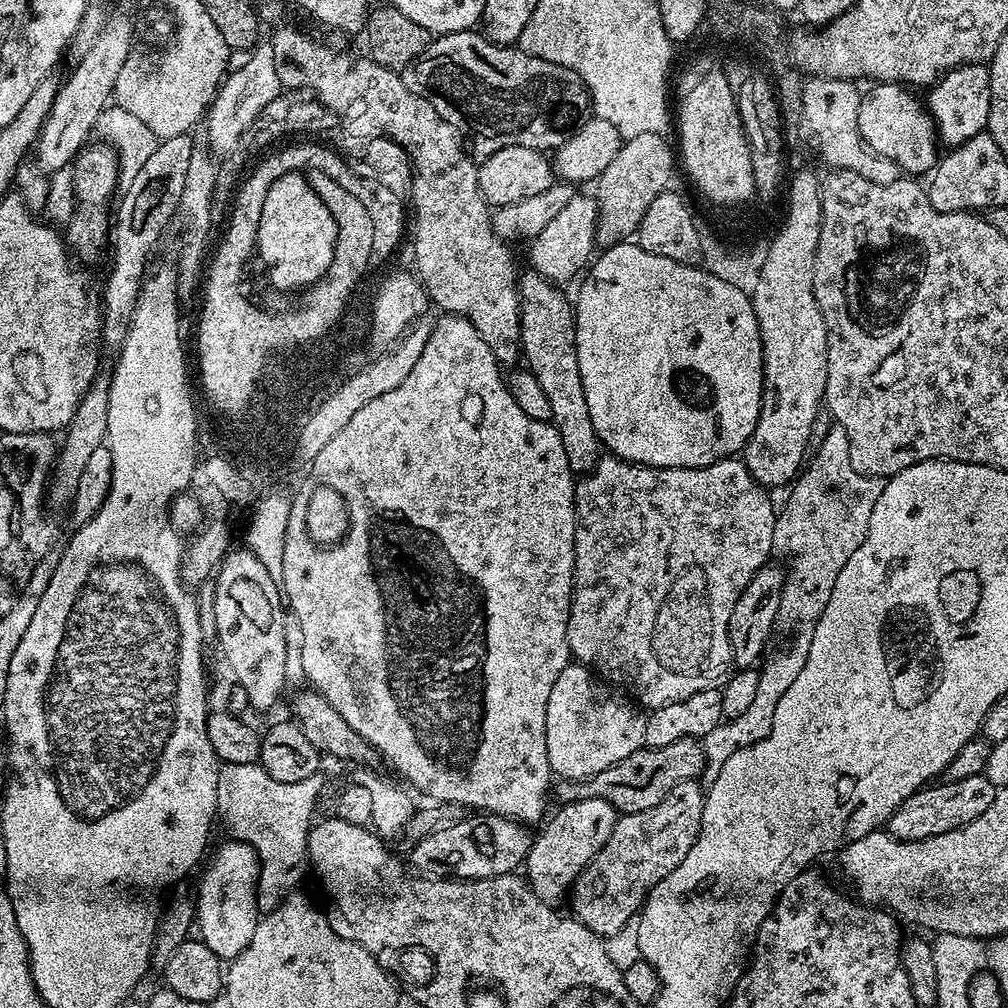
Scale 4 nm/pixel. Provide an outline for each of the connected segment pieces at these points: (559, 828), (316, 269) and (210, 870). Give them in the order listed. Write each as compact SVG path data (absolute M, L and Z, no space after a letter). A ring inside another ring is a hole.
M582 798L573 804L561 803L559 807L540 836L538 832L533 839L526 861L528 885L540 900L551 905L569 895L584 867L599 854L606 838L610 838L618 819L616 808L602 798Z
M287 172L266 190L262 218L258 222L255 251L268 271L268 280L276 288L304 290L326 276L334 258L336 230L326 202L318 198L307 175Z
M229 839L216 853L207 857L200 876L200 885L194 891L196 901L196 923L200 928L200 939L222 962L232 962L254 938L258 919L257 884L260 860L255 849L240 840Z

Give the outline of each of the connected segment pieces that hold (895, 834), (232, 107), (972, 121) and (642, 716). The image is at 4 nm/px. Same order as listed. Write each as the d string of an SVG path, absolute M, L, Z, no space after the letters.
M983 774L963 778L961 781L933 783L906 798L906 802L902 802L898 810L894 810L886 831L895 840L929 840L938 834L965 828L970 822L974 822L974 818L978 818L978 814L984 813L990 807L996 790L997 787L991 785Z
M261 43L251 49L249 56L252 57L241 68L233 67L227 73L206 113L206 125L208 124L206 144L212 155L217 158L230 154L230 150L238 146L238 138L242 138L246 126L250 126L250 122L254 122L254 118L258 118L258 114L262 114L262 110L266 110L266 106L270 106L270 102L274 102L274 98L282 91L271 43Z
M963 64L940 77L935 84L927 89L928 100L926 108L931 113L939 139L948 143L949 149L965 144L970 138L974 138L979 132L985 131L990 118L990 74L984 64Z
M570 662L555 679L546 708L546 744L547 758L557 777L588 779L643 747L647 715L643 711L635 713L630 707L624 706L610 691L607 685L595 679L591 669L578 662Z

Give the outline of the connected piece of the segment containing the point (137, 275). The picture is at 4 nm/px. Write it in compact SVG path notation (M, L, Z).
M186 135L159 141L157 150L143 163L142 170L123 189L119 197L120 209L115 209L114 212L114 241L110 250L113 252L112 269L108 272L108 281L102 287L104 322L100 332L105 349L120 350L127 342L134 310L140 301L140 288L144 285L146 273L149 271L148 263L152 260L152 251L159 246L168 223L174 218L177 219L180 211L182 190L186 187L186 173L194 147L192 139L191 135Z

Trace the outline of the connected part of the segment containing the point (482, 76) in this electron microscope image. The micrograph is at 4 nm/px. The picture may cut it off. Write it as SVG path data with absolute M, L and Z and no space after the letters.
M476 30L467 32L446 32L437 35L426 46L426 50L422 50L422 54L418 54L418 58L414 58L414 62L410 62L402 69L402 79L404 84L414 94L418 94L418 98L426 98L426 102L430 102L430 106L434 106L434 110L438 110L438 114L442 114L442 118L446 118L446 122L450 122L465 137L472 136L471 147L480 151L481 157L494 154L498 150L502 150L506 146L526 146L527 148L539 148L541 150L555 150L576 133L577 125L581 123L589 115L590 97L587 86L582 82L582 78L578 74L574 74L574 70L570 70L566 66L558 66L554 62L546 62L542 58L534 58L530 54L526 54L519 46L509 46L506 44L493 44L487 36Z

